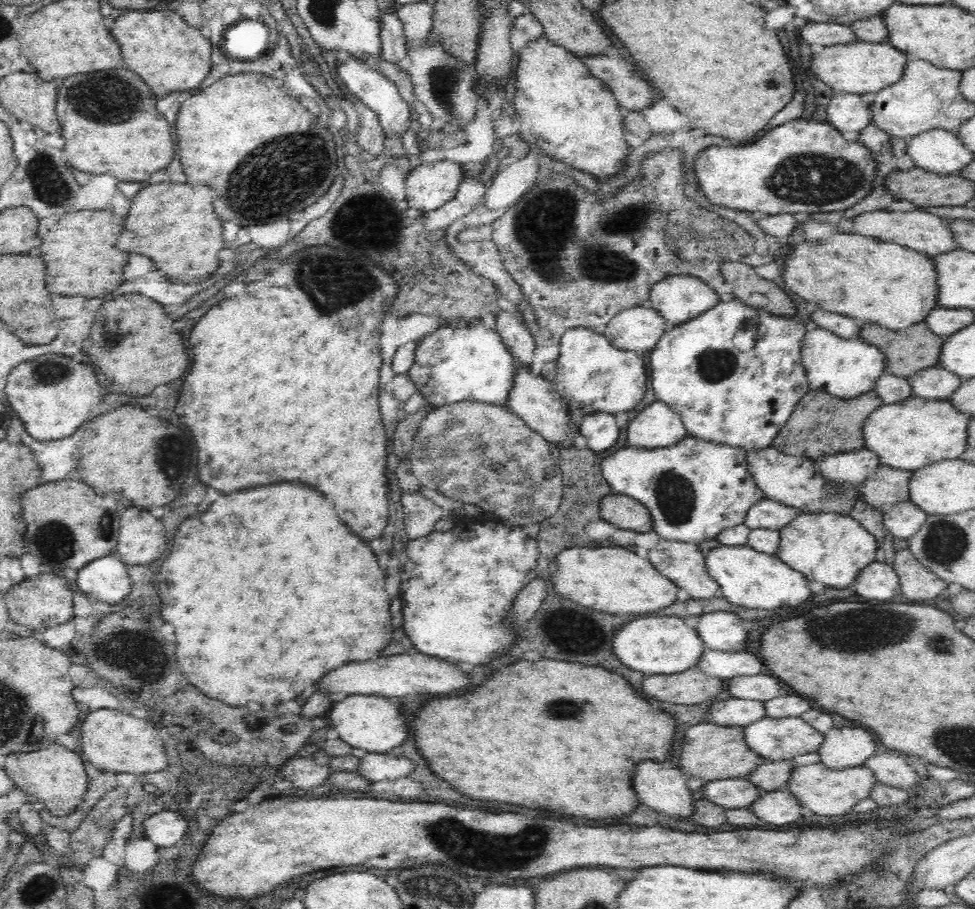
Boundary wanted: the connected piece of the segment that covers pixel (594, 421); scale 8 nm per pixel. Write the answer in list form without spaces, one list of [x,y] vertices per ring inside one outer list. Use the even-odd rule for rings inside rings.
[[[593,412],[577,423],[578,432],[587,440],[587,447],[594,452],[610,448],[619,438],[618,418],[607,412]]]

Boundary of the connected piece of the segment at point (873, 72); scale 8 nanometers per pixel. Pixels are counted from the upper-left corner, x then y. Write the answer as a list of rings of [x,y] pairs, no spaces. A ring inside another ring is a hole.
[[[853,41],[825,47],[822,52],[816,52],[810,60],[809,70],[817,80],[829,86],[836,94],[863,95],[878,92],[902,79],[907,60],[907,54],[886,42]]]

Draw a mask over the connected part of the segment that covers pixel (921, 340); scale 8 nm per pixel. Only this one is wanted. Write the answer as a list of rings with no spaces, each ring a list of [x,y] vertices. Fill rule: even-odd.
[[[861,322],[859,323],[859,331],[855,338],[879,348],[886,356],[885,372],[902,377],[909,377],[911,374],[922,371],[925,368],[937,366],[940,347],[944,341],[944,338],[932,332],[924,322],[912,324],[911,327],[899,331],[882,328],[877,324]]]

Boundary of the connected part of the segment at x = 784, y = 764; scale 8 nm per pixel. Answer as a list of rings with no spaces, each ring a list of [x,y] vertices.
[[[790,760],[767,761],[759,764],[745,779],[756,785],[762,793],[784,789],[794,767]]]

